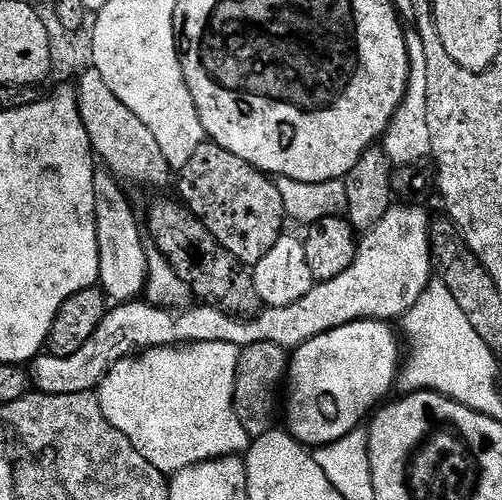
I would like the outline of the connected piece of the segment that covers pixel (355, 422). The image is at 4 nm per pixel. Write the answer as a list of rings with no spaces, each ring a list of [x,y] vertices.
[[[375,319],[346,323],[294,350],[286,374],[286,428],[301,445],[329,445],[350,435],[389,396],[402,369],[402,341],[392,327]]]

